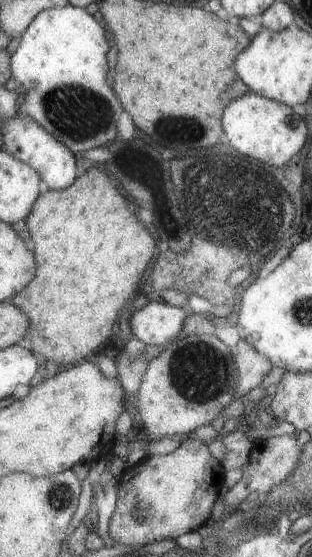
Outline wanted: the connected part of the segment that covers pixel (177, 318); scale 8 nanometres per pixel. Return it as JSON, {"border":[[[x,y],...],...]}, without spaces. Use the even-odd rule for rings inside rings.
{"border":[[[163,300],[149,301],[141,309],[131,313],[128,320],[130,332],[144,344],[162,347],[177,337],[187,310],[187,307],[176,308]]]}

